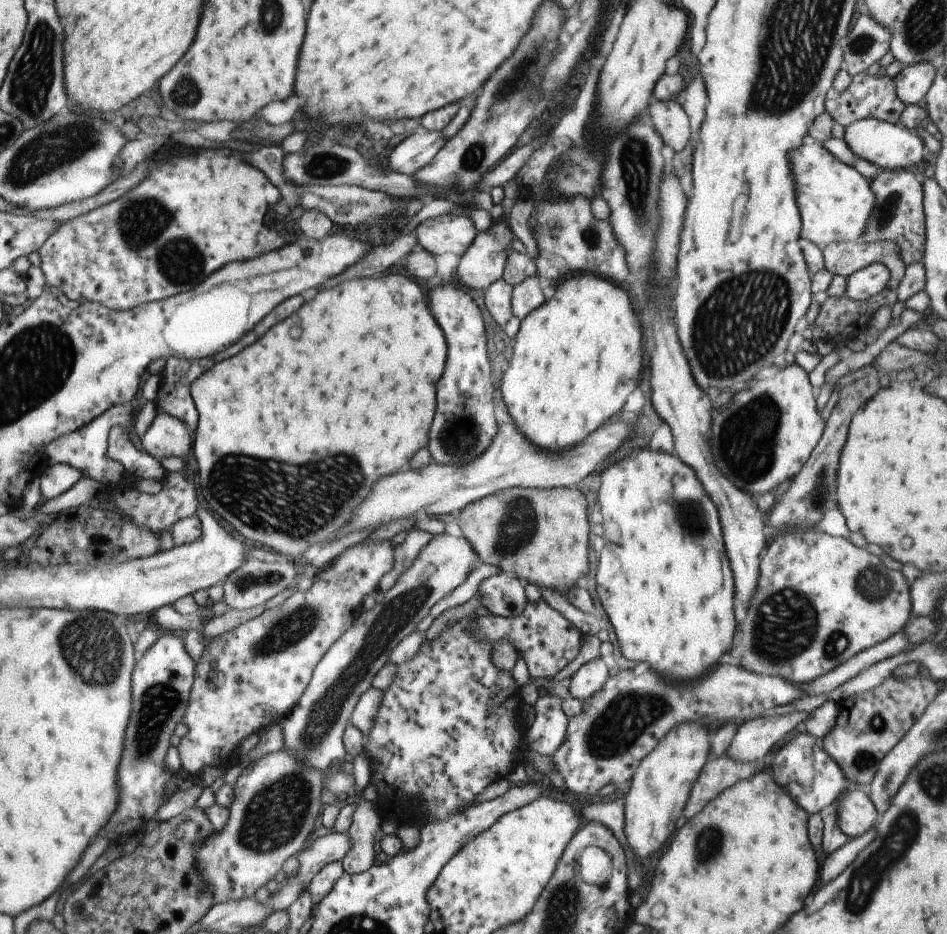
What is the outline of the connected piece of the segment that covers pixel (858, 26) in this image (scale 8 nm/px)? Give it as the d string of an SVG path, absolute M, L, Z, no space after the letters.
M867 13L857 16L841 44L843 68L851 77L867 70L889 50L891 37L891 31Z

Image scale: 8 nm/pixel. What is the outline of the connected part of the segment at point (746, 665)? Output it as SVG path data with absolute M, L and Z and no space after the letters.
M807 528L777 532L759 562L759 582L745 618L737 626L739 642L731 646L729 654L739 660L743 670L779 677L795 685L808 683L901 630L910 618L909 594L899 570L883 568L877 556L853 546L845 537L835 538Z

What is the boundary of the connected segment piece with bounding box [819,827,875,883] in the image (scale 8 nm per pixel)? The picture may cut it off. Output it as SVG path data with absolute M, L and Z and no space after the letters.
M871 827L866 830L862 835L855 837L841 847L837 848L835 852L831 852L829 856L821 859L823 866L820 866L821 883L827 883L829 880L835 878L838 874L845 870L845 866L855 859L856 853L859 852L866 844L871 842L875 836L874 828Z

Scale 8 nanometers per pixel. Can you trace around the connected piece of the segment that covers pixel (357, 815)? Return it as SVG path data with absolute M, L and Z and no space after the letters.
M371 801L357 804L347 830L352 847L340 863L345 873L360 873L375 864L377 839L379 838L380 814Z

